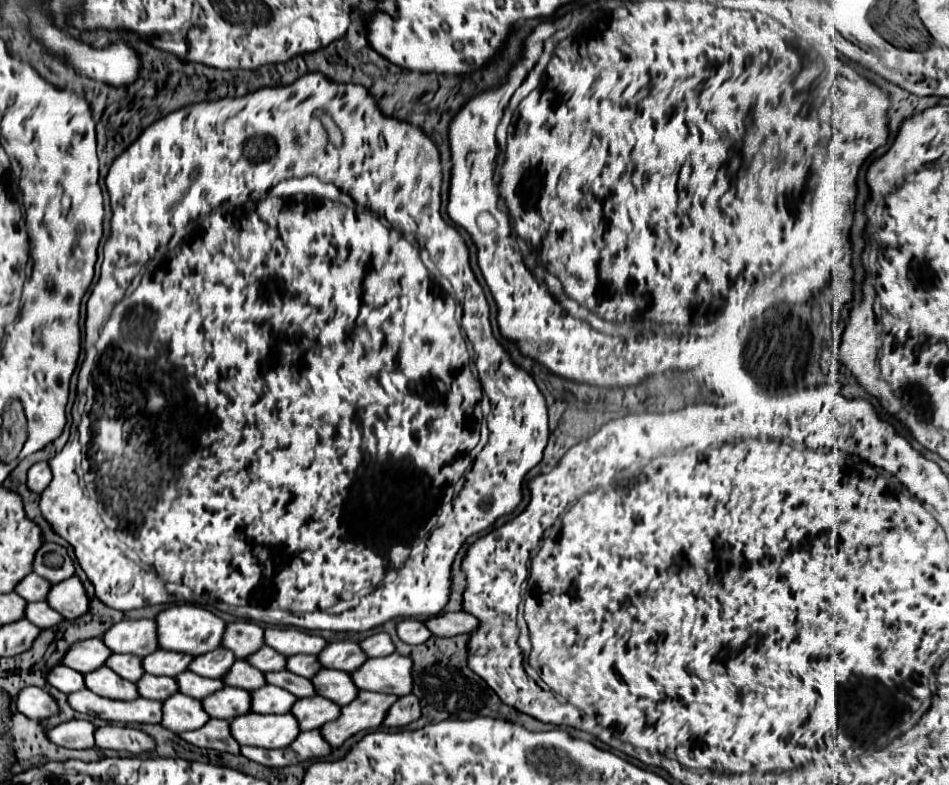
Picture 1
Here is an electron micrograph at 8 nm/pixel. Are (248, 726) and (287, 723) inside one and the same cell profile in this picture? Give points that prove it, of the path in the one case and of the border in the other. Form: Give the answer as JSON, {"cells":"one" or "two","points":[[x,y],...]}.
{"cells":"one","points":[[247,733]]}

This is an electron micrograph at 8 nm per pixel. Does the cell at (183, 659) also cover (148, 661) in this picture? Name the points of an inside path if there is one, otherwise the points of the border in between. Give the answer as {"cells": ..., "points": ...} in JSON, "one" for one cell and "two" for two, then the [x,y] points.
{"cells":"one","points":[[166,659]]}

